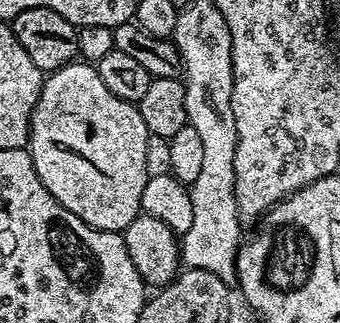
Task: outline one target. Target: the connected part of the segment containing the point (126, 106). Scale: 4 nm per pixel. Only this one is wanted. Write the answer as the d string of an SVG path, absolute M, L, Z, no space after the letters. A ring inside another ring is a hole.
M72 63L46 74L37 107L31 116L29 152L33 167L45 183L49 195L61 203L77 219L95 229L118 233L140 216L141 191L145 191L148 176L145 171L145 143L148 139L145 119L141 119L138 104L117 99L105 87L98 68L91 63Z

